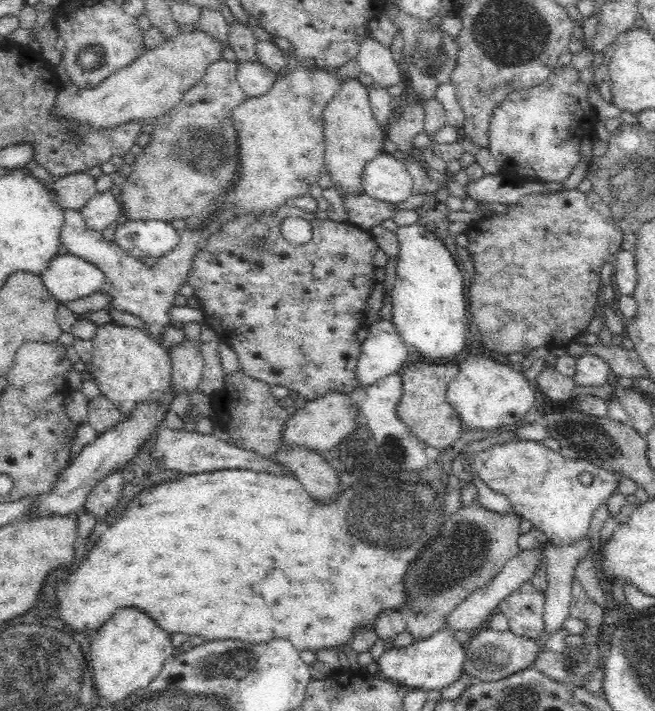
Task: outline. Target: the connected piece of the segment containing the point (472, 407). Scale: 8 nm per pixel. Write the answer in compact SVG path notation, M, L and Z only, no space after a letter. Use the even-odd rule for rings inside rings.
M470 354L464 362L458 364L457 376L448 384L447 400L463 424L470 429L480 429L489 432L502 432L502 428L511 429L526 416L530 416L530 408L534 406L534 384L529 382L523 371L513 370L510 364L500 364L486 356Z

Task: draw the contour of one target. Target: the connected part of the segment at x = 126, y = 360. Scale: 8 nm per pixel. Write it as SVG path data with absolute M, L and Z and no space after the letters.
M115 322L98 325L92 344L92 361L87 364L87 370L92 372L100 394L114 403L124 417L130 416L138 403L162 400L171 386L171 357L169 350L152 339L144 329Z

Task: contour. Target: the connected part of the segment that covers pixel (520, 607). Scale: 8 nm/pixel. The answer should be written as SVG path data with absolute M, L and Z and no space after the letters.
M526 580L499 602L496 612L506 616L513 634L538 639L544 630L544 605L545 593Z

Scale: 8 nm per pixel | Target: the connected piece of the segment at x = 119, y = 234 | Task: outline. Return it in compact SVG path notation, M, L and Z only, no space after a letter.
M127 220L117 227L114 242L134 258L158 258L172 250L178 244L179 237L180 232L170 222Z

